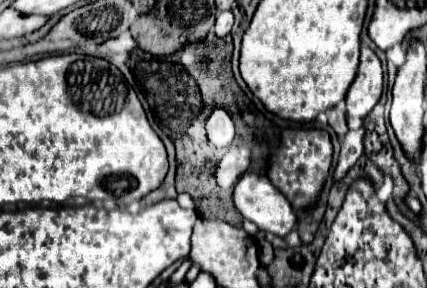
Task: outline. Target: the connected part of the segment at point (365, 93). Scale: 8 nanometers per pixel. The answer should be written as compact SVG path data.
M367 46L361 48L361 64L355 82L347 92L347 114L353 118L365 118L379 102L383 92L383 70L375 52Z

